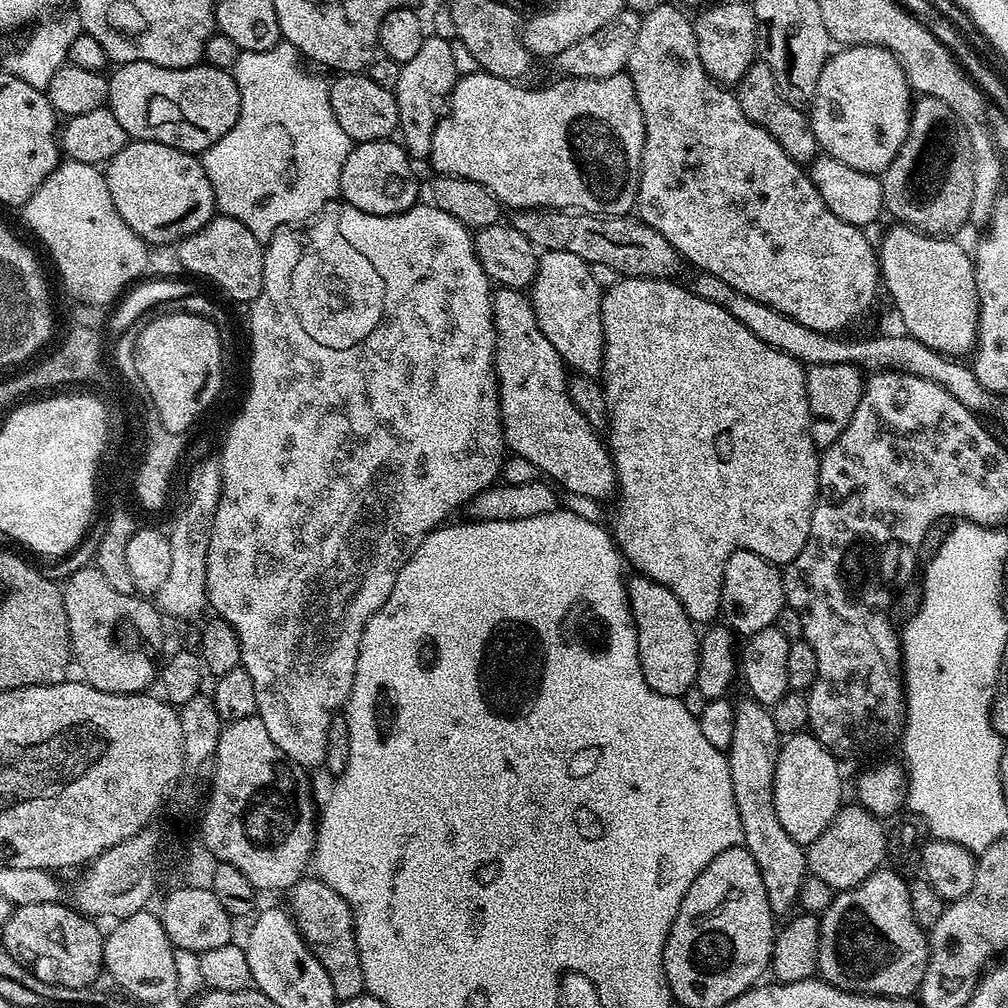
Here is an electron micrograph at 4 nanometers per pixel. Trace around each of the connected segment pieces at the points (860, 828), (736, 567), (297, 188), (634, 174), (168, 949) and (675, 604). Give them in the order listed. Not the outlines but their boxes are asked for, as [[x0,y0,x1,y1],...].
[[806,802,888,890],[720,550,784,638],[202,42,354,242],[430,70,644,216],[104,910,177,1004],[626,575,702,697]]

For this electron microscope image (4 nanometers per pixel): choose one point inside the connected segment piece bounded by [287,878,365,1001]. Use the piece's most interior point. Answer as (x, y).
(325, 919)

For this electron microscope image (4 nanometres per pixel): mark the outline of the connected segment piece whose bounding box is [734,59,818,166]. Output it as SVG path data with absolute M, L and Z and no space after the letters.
M757 59L750 70L742 74L742 78L734 86L734 95L738 106L742 106L742 114L746 114L752 124L762 126L762 130L766 130L766 134L770 134L770 138L774 138L774 142L778 142L778 146L786 150L786 154L795 164L811 165L818 155L818 145L809 113L804 108L795 108L781 94L778 82L774 82L774 70L770 70L764 60Z

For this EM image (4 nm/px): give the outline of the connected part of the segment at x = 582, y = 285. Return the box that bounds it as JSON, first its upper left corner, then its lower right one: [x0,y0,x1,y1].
[530,251,604,377]

